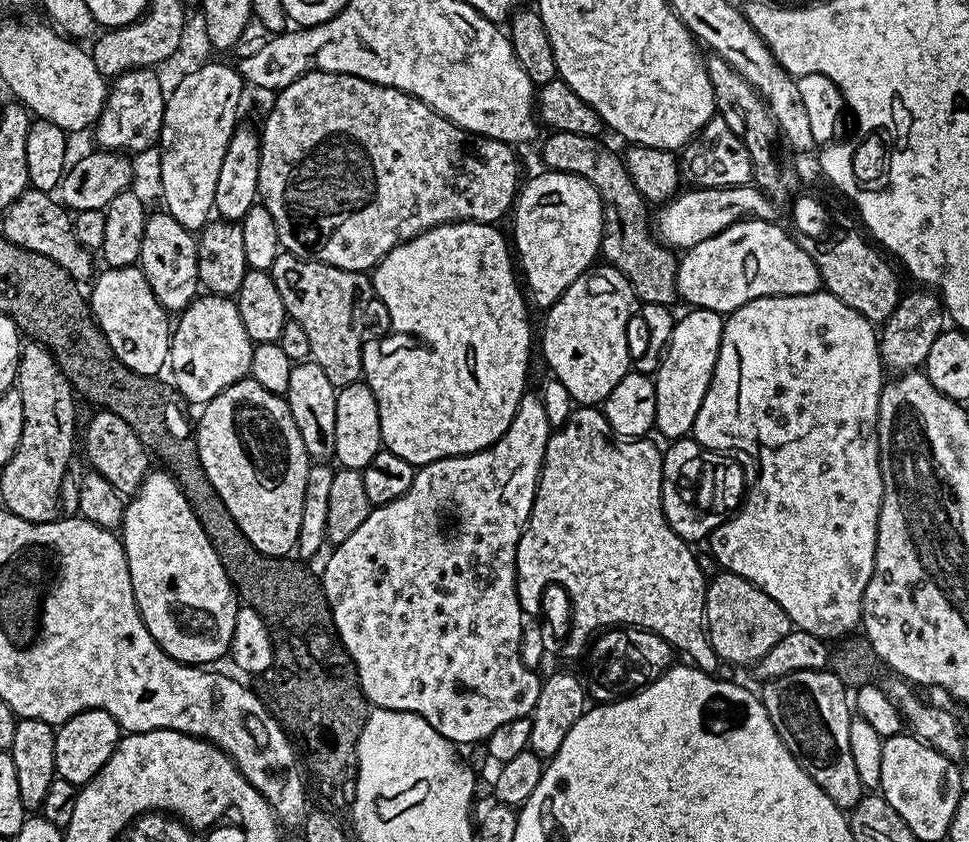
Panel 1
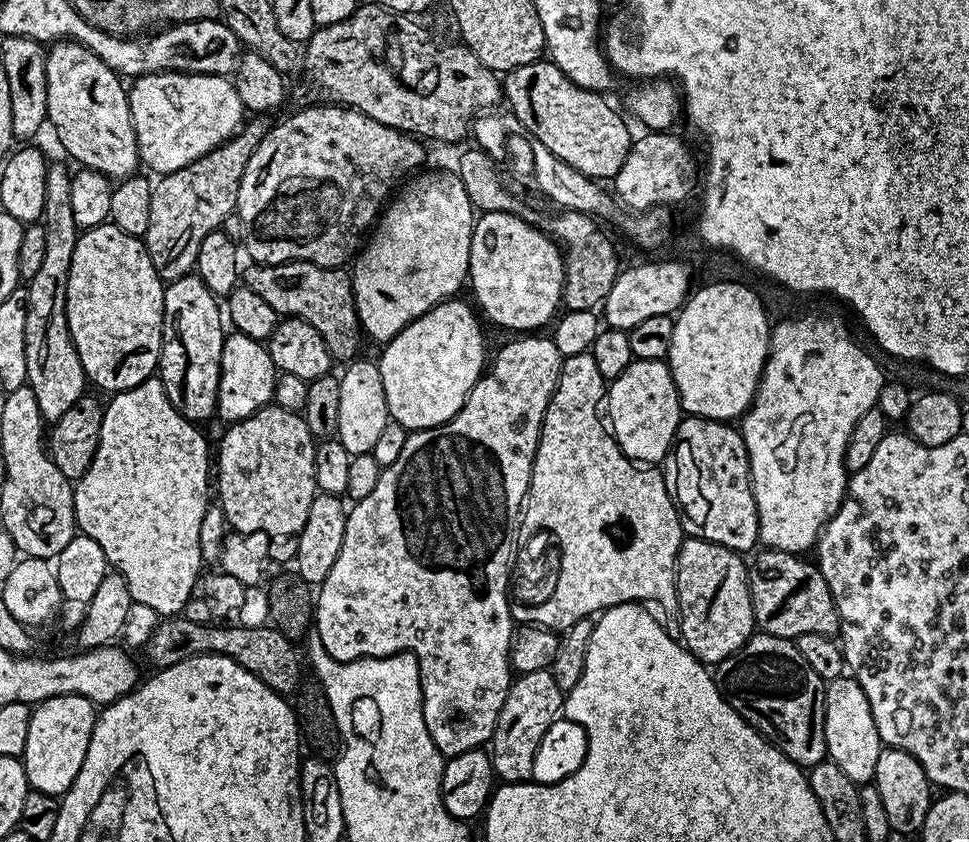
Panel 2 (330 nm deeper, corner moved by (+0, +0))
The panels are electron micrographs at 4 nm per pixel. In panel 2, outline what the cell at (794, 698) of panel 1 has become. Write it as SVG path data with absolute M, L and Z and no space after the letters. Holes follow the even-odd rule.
M757 631L734 654L730 654L730 658L715 665L714 679L728 699L728 705L783 756L788 756L805 770L811 770L826 760L826 682L814 674L796 643Z

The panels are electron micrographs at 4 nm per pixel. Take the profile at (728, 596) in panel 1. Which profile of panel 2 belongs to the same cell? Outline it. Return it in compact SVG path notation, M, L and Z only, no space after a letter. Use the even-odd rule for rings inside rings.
M688 536L680 544L680 556L676 559L676 597L680 603L678 636L684 647L705 666L715 666L730 658L730 654L734 654L757 631L748 585L749 565L746 560L744 564L744 560L745 557L734 549L697 536Z

